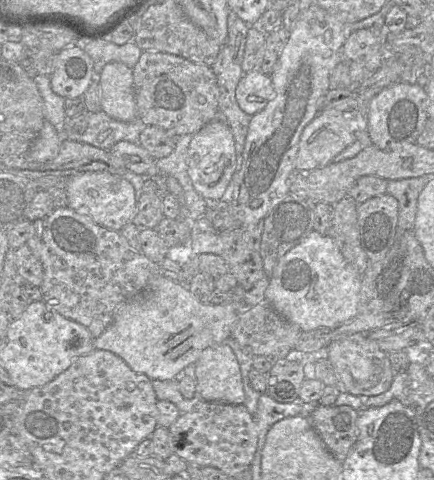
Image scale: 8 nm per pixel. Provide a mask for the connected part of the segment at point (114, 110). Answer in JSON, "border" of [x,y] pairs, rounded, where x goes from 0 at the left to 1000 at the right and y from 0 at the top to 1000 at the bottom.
{"border":[[[256,129],[224,156],[233,229],[256,246],[300,254],[318,244],[306,150],[279,129]]]}

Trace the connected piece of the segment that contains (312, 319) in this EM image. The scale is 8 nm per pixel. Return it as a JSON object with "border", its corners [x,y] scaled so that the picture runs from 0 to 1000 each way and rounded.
{"border":[[[719,479],[643,542],[611,604],[611,629],[696,690],[770,683],[823,654],[832,581],[834,573],[793,538],[772,502],[753,488]]]}

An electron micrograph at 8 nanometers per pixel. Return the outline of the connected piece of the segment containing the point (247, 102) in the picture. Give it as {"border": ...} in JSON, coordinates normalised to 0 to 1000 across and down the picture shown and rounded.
{"border":[[[601,148],[565,152],[553,165],[541,202],[551,223],[583,242],[611,225],[631,202],[631,183],[622,156]]]}

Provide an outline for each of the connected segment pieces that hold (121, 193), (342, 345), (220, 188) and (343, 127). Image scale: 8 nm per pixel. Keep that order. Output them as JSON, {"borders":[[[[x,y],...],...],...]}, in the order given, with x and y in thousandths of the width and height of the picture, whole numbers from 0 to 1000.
{"borders":[[[[247,356],[177,360],[154,373],[150,392],[157,431],[196,444],[212,458],[256,479],[276,481],[290,467],[309,463],[316,446],[311,394],[290,373]]],[[[816,694],[765,710],[749,729],[749,742],[767,763],[786,813],[820,825],[873,823],[892,815],[906,794],[906,771],[894,735],[850,706],[843,694]]],[[[493,248],[442,283],[433,306],[431,348],[449,396],[477,419],[518,415],[537,363],[546,354],[541,292],[525,260]]],[[[740,227],[694,279],[680,354],[747,348],[804,304],[818,292],[806,242],[804,235]]]]}

